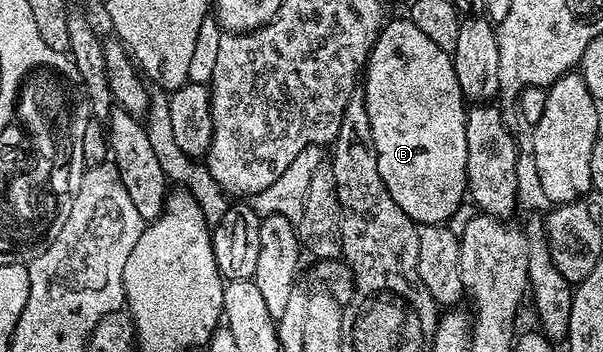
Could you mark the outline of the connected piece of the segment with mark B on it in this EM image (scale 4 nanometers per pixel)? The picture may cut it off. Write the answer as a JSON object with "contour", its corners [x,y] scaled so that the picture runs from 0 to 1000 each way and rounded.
{"contour":[[[678,51],[667,57],[642,54],[633,71],[633,85],[627,97],[627,114],[620,125],[620,139],[614,148],[614,168],[609,170],[604,196],[604,270],[607,278],[607,310],[610,313],[610,347],[617,347],[617,403],[624,415],[627,440],[627,480],[630,506],[637,506],[637,528],[643,528],[643,551],[677,608],[680,622],[693,636],[730,636],[745,628],[746,611],[760,591],[766,557],[774,554],[776,526],[773,517],[773,310],[769,276],[763,256],[763,233],[756,233],[756,199],[748,151],[730,142],[723,119],[708,108]]]}

